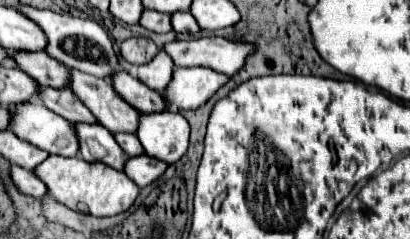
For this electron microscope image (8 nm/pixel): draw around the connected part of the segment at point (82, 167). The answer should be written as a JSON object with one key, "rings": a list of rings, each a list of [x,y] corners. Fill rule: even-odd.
{"rings":[[[48,156],[42,164],[34,168],[34,174],[46,184],[48,192],[58,202],[76,212],[92,216],[114,216],[128,210],[134,204],[140,190],[124,172],[118,172],[102,162],[86,162],[76,156],[74,158]]]}

